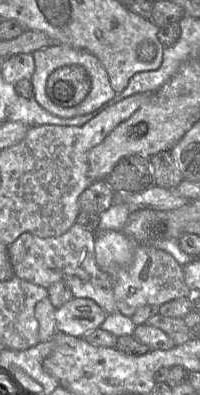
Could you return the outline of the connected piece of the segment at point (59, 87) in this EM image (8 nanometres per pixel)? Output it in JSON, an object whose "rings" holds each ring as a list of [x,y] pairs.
{"rings":[[[79,65],[62,66],[54,70],[46,82],[46,94],[56,105],[73,107],[81,103],[91,88],[91,78]]]}

